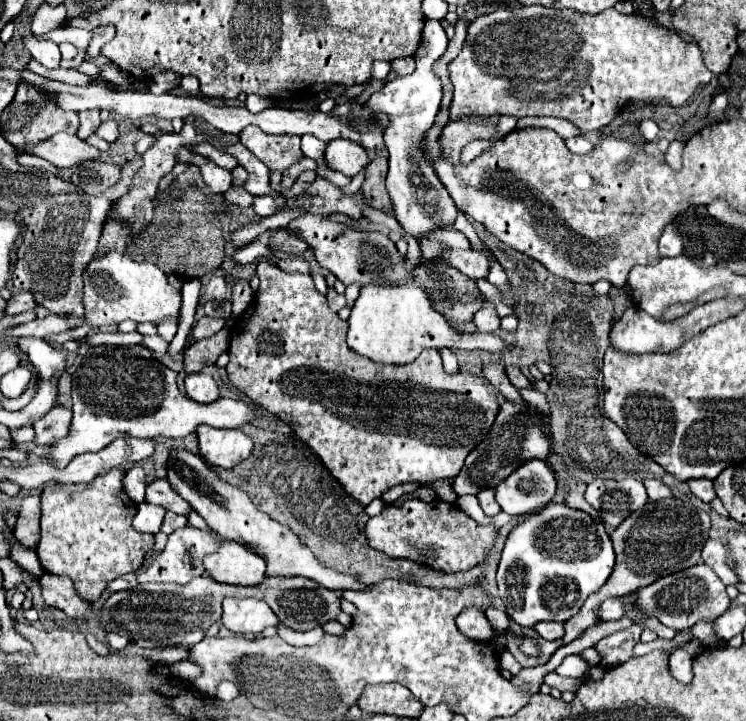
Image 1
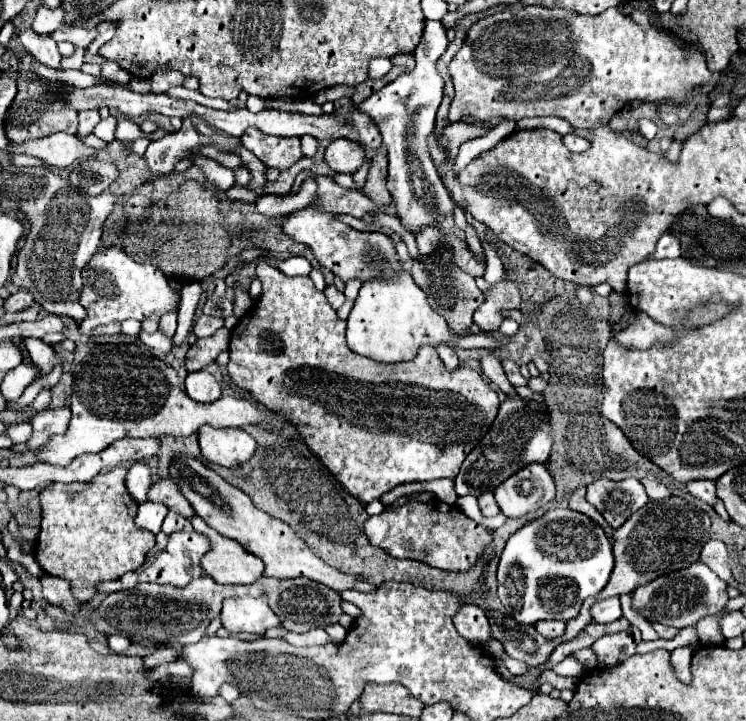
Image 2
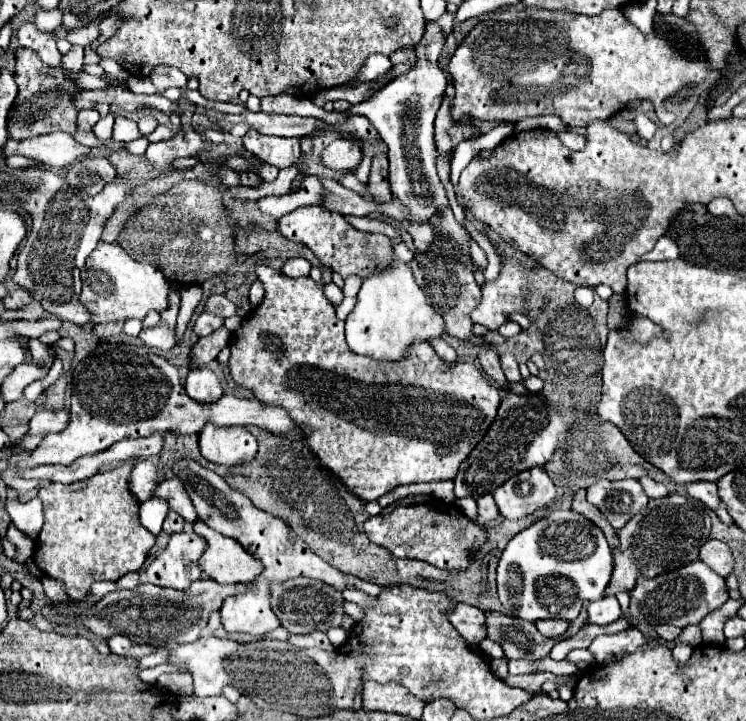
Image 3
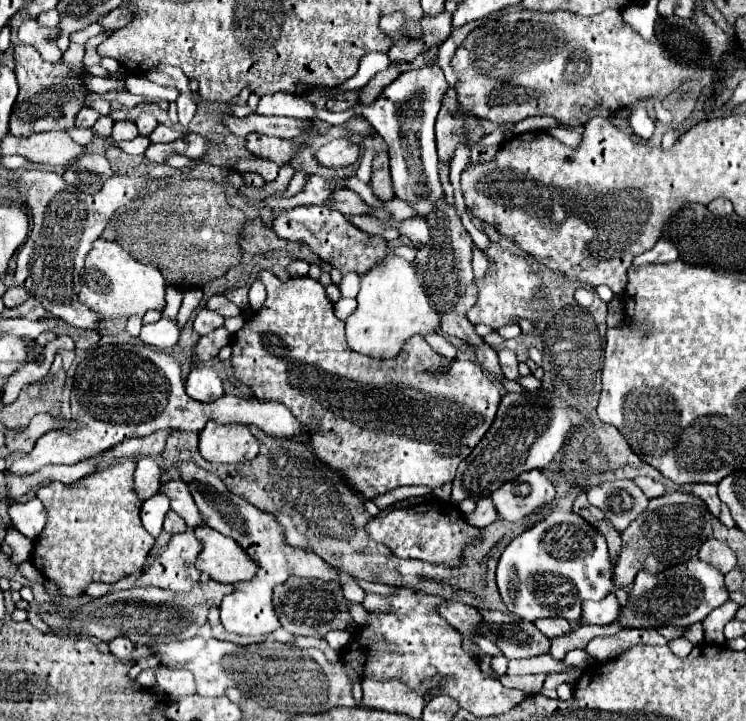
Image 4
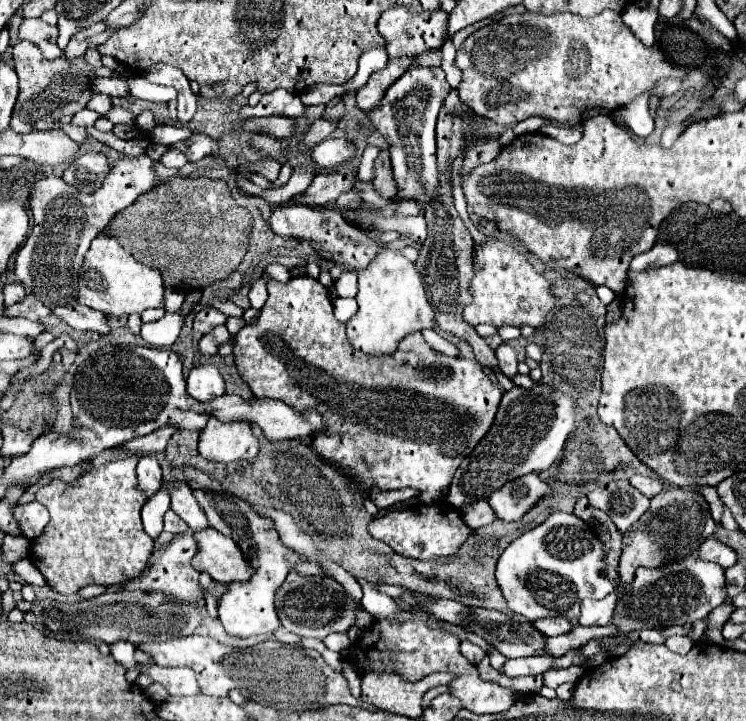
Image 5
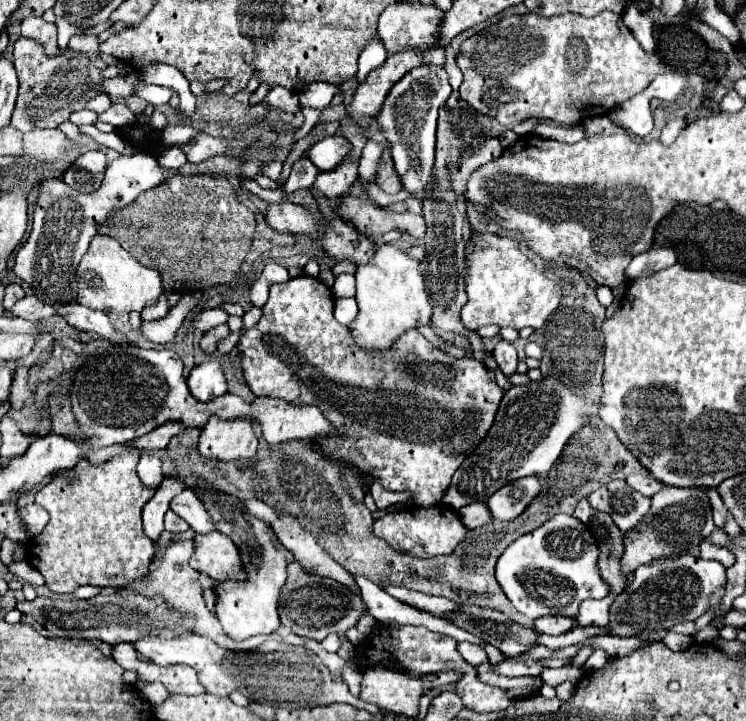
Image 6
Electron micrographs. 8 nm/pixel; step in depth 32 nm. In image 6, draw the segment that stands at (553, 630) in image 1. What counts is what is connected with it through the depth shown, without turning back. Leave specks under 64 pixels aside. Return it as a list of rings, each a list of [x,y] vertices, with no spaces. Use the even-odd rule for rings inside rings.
[[[544,616],[536,620],[536,630],[542,634],[560,634],[568,632],[568,628],[574,626],[574,620],[568,616]]]

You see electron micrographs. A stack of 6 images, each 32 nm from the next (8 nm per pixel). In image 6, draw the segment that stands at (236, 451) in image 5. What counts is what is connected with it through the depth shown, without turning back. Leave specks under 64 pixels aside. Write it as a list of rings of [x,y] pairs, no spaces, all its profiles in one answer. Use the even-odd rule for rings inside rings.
[[[212,416],[202,428],[198,442],[202,456],[218,460],[252,458],[256,448],[258,440],[252,430],[252,420],[248,418],[222,420],[218,416]]]

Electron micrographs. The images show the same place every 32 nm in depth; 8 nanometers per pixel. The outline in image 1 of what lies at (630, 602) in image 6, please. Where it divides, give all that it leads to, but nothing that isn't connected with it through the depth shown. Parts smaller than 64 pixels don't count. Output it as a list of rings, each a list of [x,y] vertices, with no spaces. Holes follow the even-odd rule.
[[[700,562],[686,570],[658,578],[644,588],[638,588],[634,606],[640,610],[640,614],[658,618],[664,626],[670,626],[674,630],[686,630],[700,620],[716,620],[718,616],[722,616],[730,606],[730,598],[726,594],[726,584],[714,574],[710,566]]]

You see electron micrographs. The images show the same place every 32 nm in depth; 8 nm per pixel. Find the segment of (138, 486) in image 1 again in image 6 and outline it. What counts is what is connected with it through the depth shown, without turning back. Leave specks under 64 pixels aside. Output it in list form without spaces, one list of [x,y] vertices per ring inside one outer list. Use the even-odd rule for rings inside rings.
[[[142,452],[140,462],[138,462],[138,476],[146,486],[158,488],[164,478],[162,476],[162,460],[154,452]]]

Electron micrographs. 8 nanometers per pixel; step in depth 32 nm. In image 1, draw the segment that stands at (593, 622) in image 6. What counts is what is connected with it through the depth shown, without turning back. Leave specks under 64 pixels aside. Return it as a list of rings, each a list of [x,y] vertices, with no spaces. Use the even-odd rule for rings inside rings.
[[[608,598],[608,600],[604,600],[596,614],[598,614],[600,622],[610,622],[610,620],[622,618],[624,616],[624,598]]]

